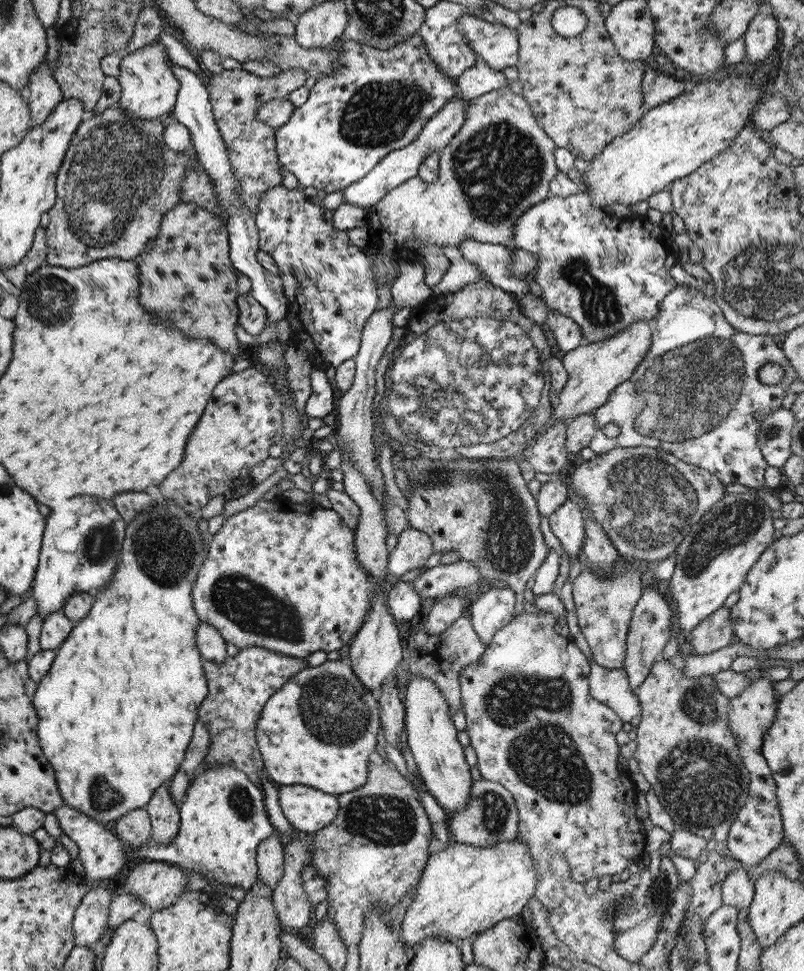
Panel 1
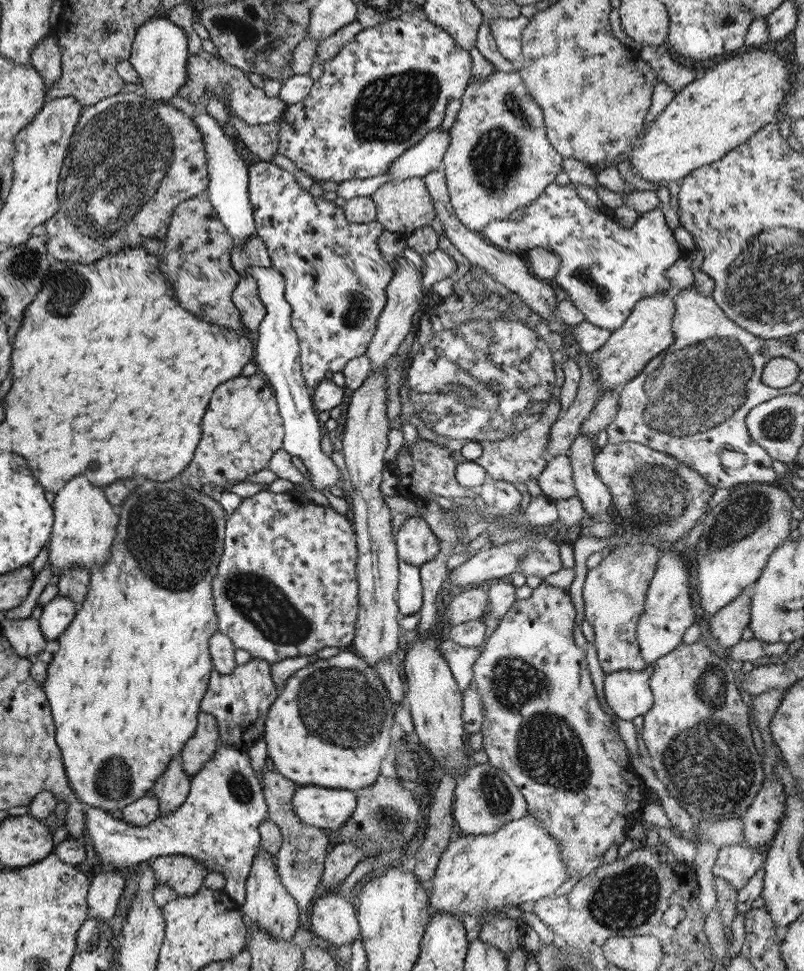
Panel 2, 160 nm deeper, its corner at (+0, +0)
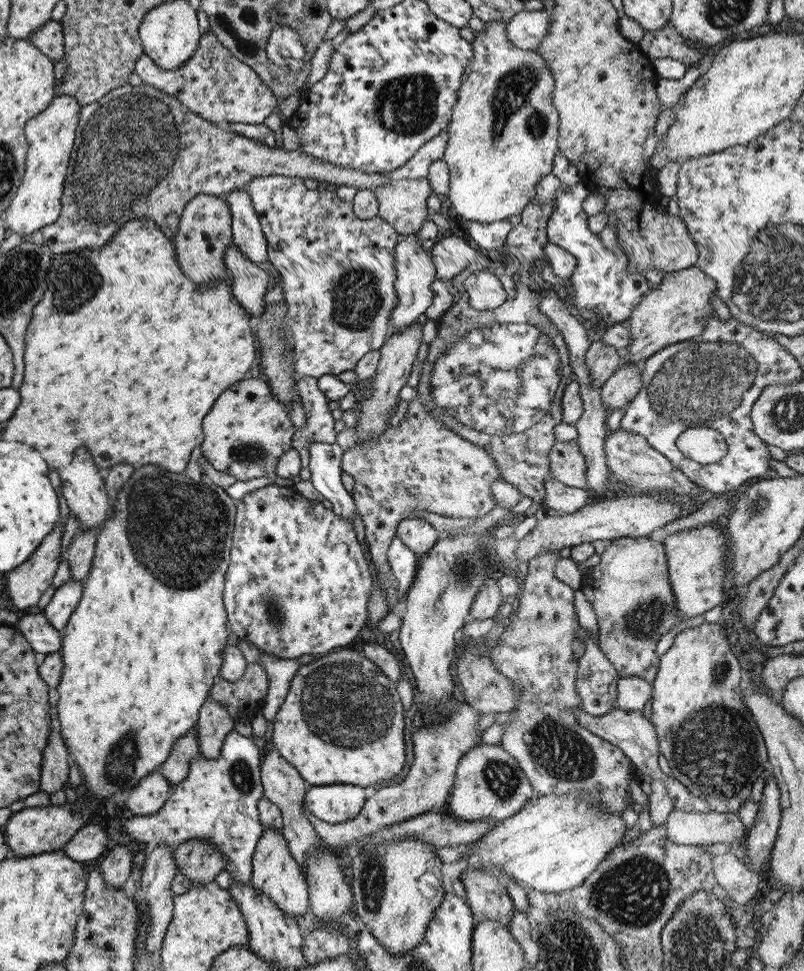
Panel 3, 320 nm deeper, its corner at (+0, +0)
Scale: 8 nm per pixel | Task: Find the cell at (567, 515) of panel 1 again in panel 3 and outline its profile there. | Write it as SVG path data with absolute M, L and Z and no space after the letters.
M548 472L543 478L545 492L543 501L547 506L548 513L569 514L591 502L585 489L569 488L569 486L561 484L551 477Z

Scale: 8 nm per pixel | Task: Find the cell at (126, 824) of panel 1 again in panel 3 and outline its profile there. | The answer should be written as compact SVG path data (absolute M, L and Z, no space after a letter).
M155 769L139 779L138 783L129 790L125 805L134 816L149 816L159 810L168 799L170 791L168 780Z

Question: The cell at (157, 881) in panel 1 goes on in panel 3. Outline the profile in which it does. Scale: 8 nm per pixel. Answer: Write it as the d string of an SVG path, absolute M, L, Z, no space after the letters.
M187 840L173 849L171 860L175 862L176 872L185 875L192 886L203 886L227 868L227 862L211 846L199 840Z

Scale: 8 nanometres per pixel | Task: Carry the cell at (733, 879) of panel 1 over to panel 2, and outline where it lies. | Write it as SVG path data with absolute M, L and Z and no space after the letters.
M731 844L727 849L716 850L712 866L712 876L723 879L734 894L747 886L749 879L764 863L760 850L751 850L747 846Z

